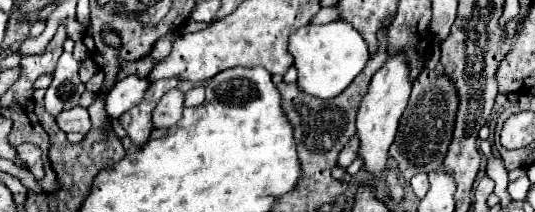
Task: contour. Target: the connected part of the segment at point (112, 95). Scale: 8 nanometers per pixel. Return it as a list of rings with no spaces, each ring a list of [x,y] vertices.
[[[131,74],[131,76],[119,80],[115,84],[115,88],[107,94],[105,110],[111,116],[113,131],[119,138],[122,139],[126,136],[126,132],[119,122],[119,116],[123,112],[135,108],[143,100],[143,94],[149,90],[149,86],[151,86],[149,78],[141,78],[141,76]]]

